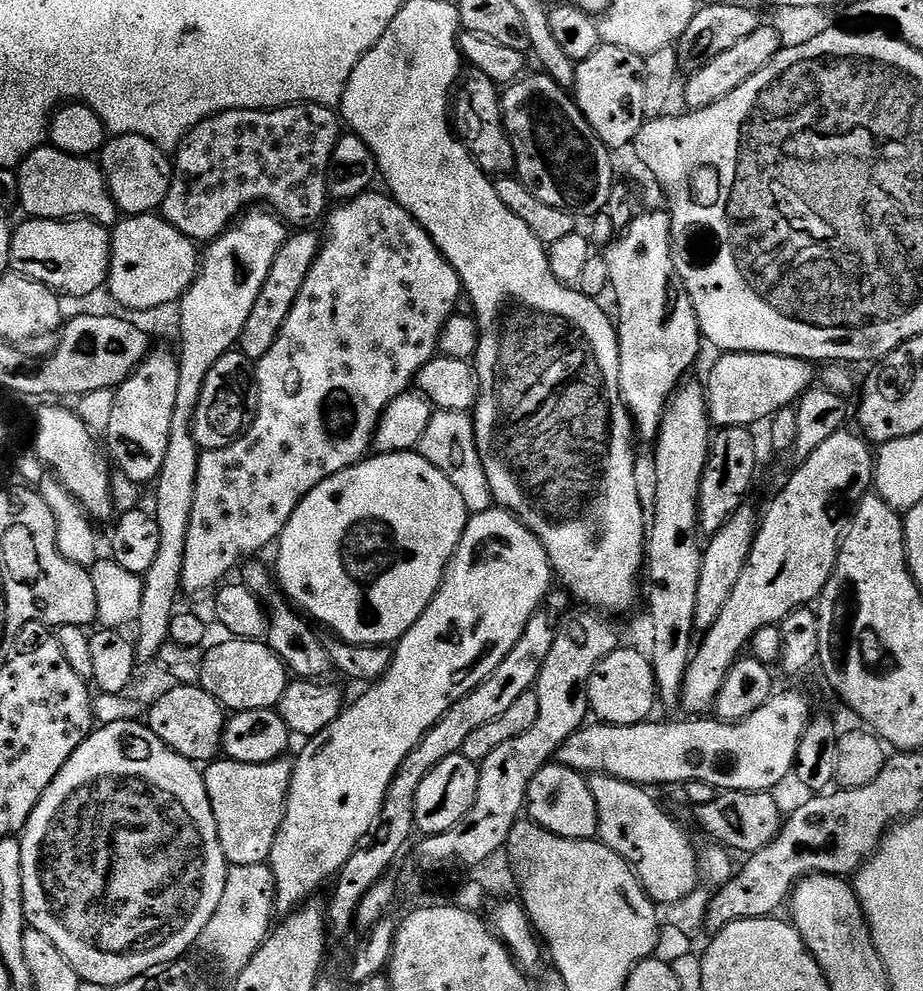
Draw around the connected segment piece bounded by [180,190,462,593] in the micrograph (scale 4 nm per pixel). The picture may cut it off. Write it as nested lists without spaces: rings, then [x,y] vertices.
[[[369,190],[358,198],[337,203],[327,213],[328,240],[326,236],[318,258],[286,318],[274,346],[270,346],[270,350],[261,360],[255,361],[258,410],[254,422],[248,427],[248,431],[238,437],[230,446],[201,451],[198,462],[198,478],[194,486],[194,510],[190,510],[190,526],[186,530],[186,550],[182,558],[180,587],[185,593],[208,591],[211,593],[217,585],[227,581],[229,579],[227,576],[236,567],[237,571],[242,562],[255,557],[252,556],[255,552],[262,551],[267,544],[275,545],[284,532],[286,522],[290,522],[294,510],[300,505],[302,498],[306,498],[306,494],[310,494],[310,490],[314,490],[314,486],[318,486],[326,478],[346,470],[350,465],[360,463],[369,455],[376,439],[376,428],[379,427],[380,419],[386,408],[402,393],[413,387],[418,373],[430,363],[433,356],[437,355],[442,330],[448,319],[457,311],[456,303],[462,300],[460,276],[454,270],[451,262],[440,253],[427,230],[399,202],[393,200],[391,195],[385,194],[383,191],[381,191],[382,193],[376,191]]]

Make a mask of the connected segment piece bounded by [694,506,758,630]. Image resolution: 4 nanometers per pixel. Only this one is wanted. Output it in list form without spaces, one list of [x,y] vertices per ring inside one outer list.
[[[745,506],[736,511],[722,530],[718,530],[707,541],[702,558],[702,570],[698,574],[698,603],[694,606],[696,615],[696,627],[707,630],[714,626],[718,620],[718,614],[722,614],[722,606],[726,606],[730,593],[738,582],[738,577],[746,566],[746,558],[750,558],[750,550],[754,546],[756,529],[758,527],[758,512],[751,506]]]

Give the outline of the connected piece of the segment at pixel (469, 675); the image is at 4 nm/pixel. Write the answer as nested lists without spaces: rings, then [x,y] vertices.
[[[493,506],[469,519],[460,545],[444,571],[444,581],[430,606],[426,606],[422,618],[418,618],[404,637],[396,641],[386,674],[381,680],[369,683],[365,687],[368,689],[352,705],[349,703],[326,730],[311,737],[300,757],[295,757],[282,826],[274,838],[270,857],[277,913],[296,911],[342,870],[346,858],[354,854],[362,834],[374,826],[386,790],[390,790],[398,766],[406,762],[406,754],[422,742],[424,735],[444,717],[454,702],[466,698],[466,694],[474,691],[503,662],[506,654],[514,650],[518,638],[522,638],[526,630],[526,622],[540,611],[553,584],[552,564],[542,542],[513,512]]]

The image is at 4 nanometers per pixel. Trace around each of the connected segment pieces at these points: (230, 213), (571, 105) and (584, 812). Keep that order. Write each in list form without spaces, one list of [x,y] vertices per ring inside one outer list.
[[[290,104],[287,108],[239,108],[230,110],[223,115],[209,116],[198,126],[191,128],[186,138],[181,142],[180,149],[174,153],[174,167],[172,170],[172,185],[166,194],[162,205],[162,215],[182,234],[197,242],[211,242],[219,238],[232,227],[234,221],[241,214],[249,211],[253,206],[267,205],[275,210],[285,221],[296,224],[312,224],[316,219],[323,217],[330,208],[330,193],[328,191],[328,167],[334,154],[334,146],[338,146],[342,135],[342,120],[339,115],[327,104]]]
[[[525,74],[503,89],[500,112],[504,116],[504,128],[516,155],[515,175],[546,206],[558,206],[577,217],[593,218],[612,204],[612,156],[613,153],[601,142],[598,134],[586,122],[582,110],[576,105],[573,93],[543,74]]]
[[[549,762],[534,778],[526,794],[526,816],[555,836],[571,840],[591,840],[598,833],[598,810],[588,780],[565,764]]]

